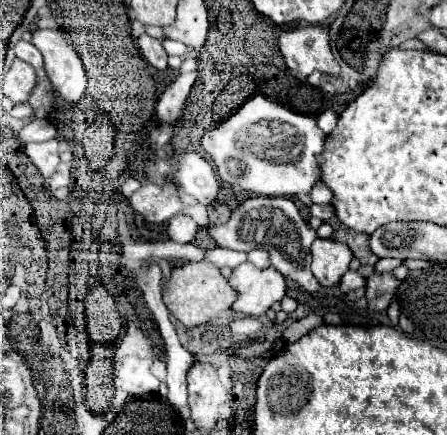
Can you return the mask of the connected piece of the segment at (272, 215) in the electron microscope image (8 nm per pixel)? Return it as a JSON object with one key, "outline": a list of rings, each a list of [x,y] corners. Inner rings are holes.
{"outline":[[[253,197],[241,203],[231,219],[223,225],[211,225],[209,235],[217,241],[219,247],[249,251],[251,241],[255,247],[269,251],[273,267],[283,267],[283,275],[297,281],[307,293],[315,293],[321,285],[311,273],[311,243],[317,239],[317,231],[301,217],[297,205],[287,197]]]}

